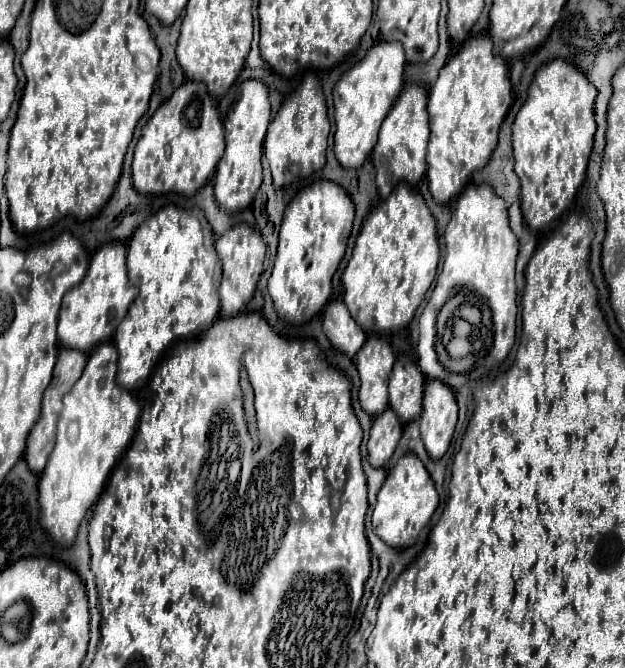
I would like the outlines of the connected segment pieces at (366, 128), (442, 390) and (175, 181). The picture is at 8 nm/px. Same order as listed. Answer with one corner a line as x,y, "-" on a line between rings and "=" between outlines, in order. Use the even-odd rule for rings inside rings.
387,41
375,43
367,57
343,73
339,83
333,89
335,101
335,157
345,169
357,169
365,163
373,151
379,135
379,127
397,101
403,89
403,69
405,69
405,51
401,43
=
427,381
421,413
421,439
431,459
441,459
457,425
457,401
441,381
=
187,81
143,127
143,135
137,141
133,155
133,187
135,191
141,191
141,195
181,193
191,197
213,175
223,151
223,121
217,115
213,99
203,83

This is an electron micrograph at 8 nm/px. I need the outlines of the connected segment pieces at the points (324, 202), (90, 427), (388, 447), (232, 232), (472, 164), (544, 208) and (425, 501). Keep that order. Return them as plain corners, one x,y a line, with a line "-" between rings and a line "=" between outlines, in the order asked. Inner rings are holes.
317,181
299,191
283,215
279,249
269,279
269,295
277,317
289,325
311,321
331,297
331,279
337,271
353,227
355,207
347,191
333,181
=
101,343
91,351
81,379
63,399
55,447
39,477
41,527
45,527
45,535
61,547
69,547
75,541
79,523
91,513
113,467
119,463
137,431
139,403
129,391
115,383
115,373
117,349
113,343
-
103,377
107,377
105,387
99,383
=
385,409
381,415
375,417
371,427
371,437
367,443
369,463
373,467
383,467
391,459
397,441
401,439
401,433
403,433
403,425
399,423
393,409
=
241,223
241,225
235,225
229,231
225,231
221,237
217,237
215,247
217,247
217,255
223,263
223,281
221,281
221,287
219,287
221,317
235,317
251,301
251,297
257,289
257,281
263,273
265,241
263,241
259,231
=
489,37
465,41
461,51
441,69
429,93
429,145
427,179
437,203
453,201
465,187
473,171
487,165
497,147
499,127
511,105
509,69
503,57
493,55
=
563,59
543,65
529,85
527,101
513,123
513,153
521,181
521,211
531,231
543,231
557,219
585,181
595,135
595,97
597,91
585,75
=
407,453
389,471
389,475
377,495
377,505
373,509
373,531
389,547
395,547
395,549
411,547
411,545
415,545
421,529
429,523
437,505
439,505
439,493
435,489
435,483
431,481
427,469
423,467
423,463
419,461
417,455

